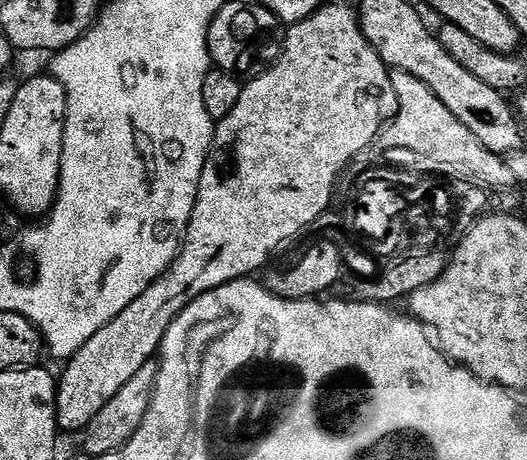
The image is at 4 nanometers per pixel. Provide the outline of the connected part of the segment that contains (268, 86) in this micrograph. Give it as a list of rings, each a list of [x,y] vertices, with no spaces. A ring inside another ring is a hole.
[[[326,2],[313,16],[307,16],[302,22],[291,25],[287,29],[280,56],[276,63],[266,69],[261,76],[251,77],[243,85],[241,97],[235,103],[234,110],[231,110],[230,114],[219,120],[215,125],[212,133],[212,148],[208,152],[206,166],[202,170],[202,178],[198,186],[198,198],[194,202],[194,210],[188,223],[188,229],[184,231],[184,243],[180,245],[180,252],[177,254],[171,268],[165,270],[142,295],[134,298],[134,302],[130,302],[126,306],[126,310],[122,310],[122,314],[118,314],[118,318],[114,318],[105,328],[98,330],[98,334],[94,334],[94,338],[90,338],[90,342],[82,345],[72,355],[72,359],[63,365],[64,373],[59,373],[56,385],[56,423],[59,431],[61,433],[76,431],[76,433],[79,433],[87,428],[88,423],[94,418],[94,414],[98,414],[98,410],[102,410],[102,406],[106,406],[106,402],[110,402],[110,398],[114,398],[114,394],[118,394],[118,390],[122,390],[122,386],[126,386],[126,382],[130,382],[130,378],[134,378],[134,374],[138,374],[138,370],[142,370],[142,366],[149,364],[153,357],[159,353],[160,343],[169,335],[178,314],[182,314],[182,310],[188,308],[190,302],[194,302],[199,296],[214,290],[218,286],[251,277],[283,244],[288,244],[295,236],[302,235],[327,210],[340,171],[359,152],[366,151],[375,142],[376,135],[379,132],[381,135],[382,129],[394,119],[397,110],[398,94],[394,94],[392,72],[388,65],[384,63],[384,59],[374,50],[374,46],[370,46],[370,42],[364,36],[364,31],[360,29],[360,17],[353,5],[351,8],[348,4]]]

